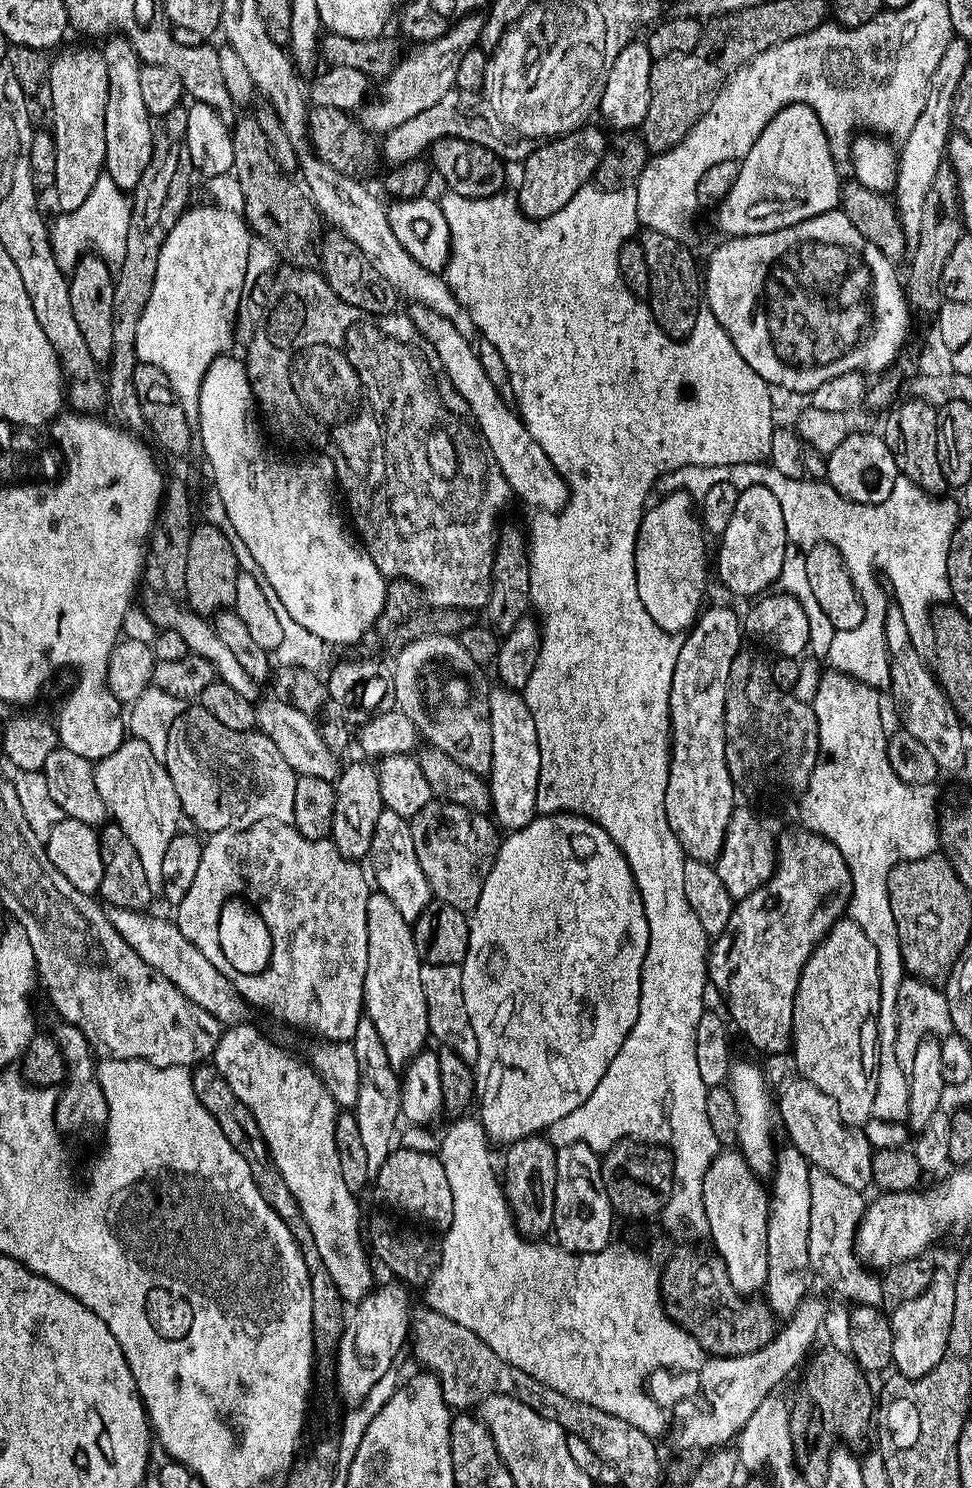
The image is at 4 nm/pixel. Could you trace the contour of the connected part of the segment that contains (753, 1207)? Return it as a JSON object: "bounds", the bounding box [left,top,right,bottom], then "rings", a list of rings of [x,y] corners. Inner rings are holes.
{"bounds":[702,1150,768,1298],"rings":[[[721,1150],[714,1158],[714,1162],[710,1162],[710,1168],[706,1170],[706,1178],[702,1182],[702,1202],[705,1206],[706,1222],[708,1223],[706,1232],[707,1235],[712,1235],[712,1244],[714,1247],[715,1255],[720,1257],[720,1261],[726,1266],[726,1274],[730,1278],[730,1282],[734,1286],[734,1290],[738,1290],[740,1295],[748,1298],[753,1294],[758,1293],[765,1287],[767,1282],[767,1226],[768,1226],[768,1201],[766,1192],[760,1186],[761,1181],[750,1170],[750,1166],[744,1161],[744,1157],[736,1150]]]}

